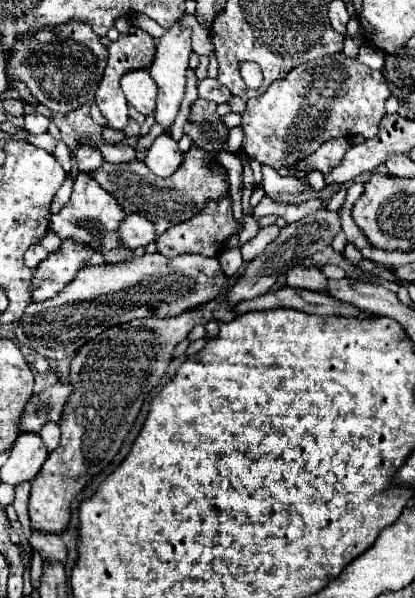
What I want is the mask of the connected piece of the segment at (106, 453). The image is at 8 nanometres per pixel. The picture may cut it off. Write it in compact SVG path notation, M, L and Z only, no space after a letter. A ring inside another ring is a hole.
M284 286L280 290L270 290L254 300L240 302L234 310L230 310L226 296L210 300L198 308L186 310L176 316L176 326L166 324L166 336L160 336L150 328L134 328L132 324L118 324L106 328L100 336L86 342L70 362L70 378L72 394L64 406L64 414L60 420L62 440L60 446L54 448L38 476L32 480L30 492L30 524L34 530L50 530L60 534L70 520L70 504L74 496L88 484L92 476L96 476L122 446L136 414L138 426L146 414L150 394L160 384L164 376L176 344L188 336L188 332L196 324L206 324L208 320L232 320L240 314L252 310L270 310L270 308L294 308L308 314L340 314L340 316L368 316L368 312L358 310L346 302L338 302L328 294L318 294L312 290L290 288Z

